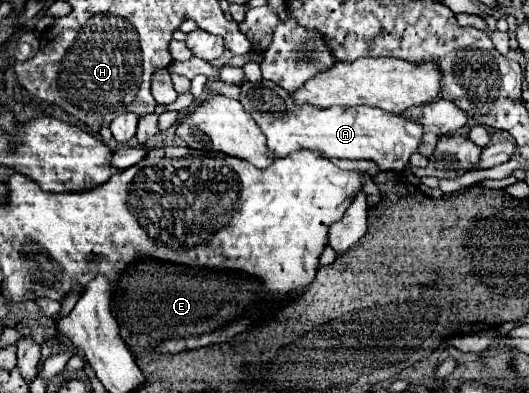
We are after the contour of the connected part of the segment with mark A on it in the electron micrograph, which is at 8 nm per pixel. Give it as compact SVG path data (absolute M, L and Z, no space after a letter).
M260 80L256 84L246 82L242 84L242 94L240 102L246 112L256 120L256 124L262 128L262 132L268 138L268 148L276 154L276 158L284 158L286 154L292 154L294 150L306 148L306 150L320 150L328 158L366 158L378 164L380 170L396 170L400 172L410 156L418 150L420 140L422 140L422 126L414 120L404 120L398 114L388 114L380 108L370 108L370 106L354 106L354 108L342 108L342 106L332 106L326 110L314 108L314 106L296 106L286 90L276 86L274 82Z

